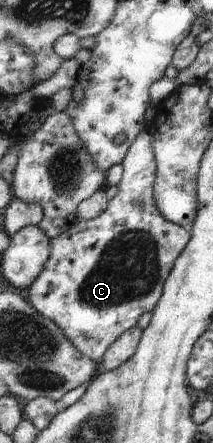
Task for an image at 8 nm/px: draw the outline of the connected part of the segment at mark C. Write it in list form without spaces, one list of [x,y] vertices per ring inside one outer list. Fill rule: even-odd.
[[[147,129],[142,130],[121,164],[123,173],[117,194],[100,216],[79,221],[50,240],[49,259],[27,290],[27,300],[33,309],[51,320],[81,357],[89,358],[95,364],[101,362],[105,352],[121,334],[136,326],[143,314],[155,309],[175,260],[191,240],[189,231],[166,220],[156,208],[153,197],[156,161],[150,141]]]

